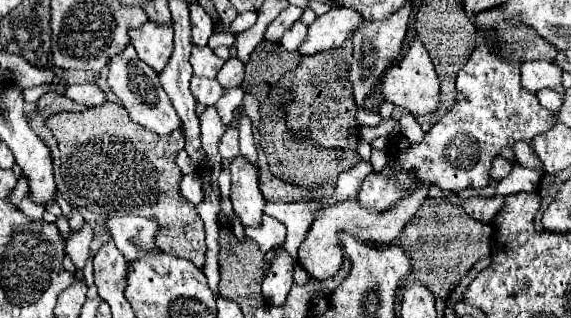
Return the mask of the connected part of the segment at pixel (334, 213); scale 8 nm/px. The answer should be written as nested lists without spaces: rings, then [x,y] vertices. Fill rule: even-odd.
[[[415,177],[411,191],[405,189],[403,199],[399,199],[399,203],[395,203],[395,207],[391,207],[391,211],[367,211],[363,207],[359,207],[359,203],[355,203],[355,197],[347,199],[347,201],[339,201],[335,205],[327,205],[321,207],[317,217],[313,219],[301,247],[299,247],[299,263],[305,267],[305,271],[313,277],[313,279],[329,279],[333,277],[341,263],[345,260],[343,247],[341,246],[339,236],[341,233],[349,233],[361,241],[371,241],[371,243],[391,243],[399,237],[401,229],[405,227],[405,223],[415,215],[415,211],[419,209],[419,205],[425,201],[431,183],[415,183]]]

